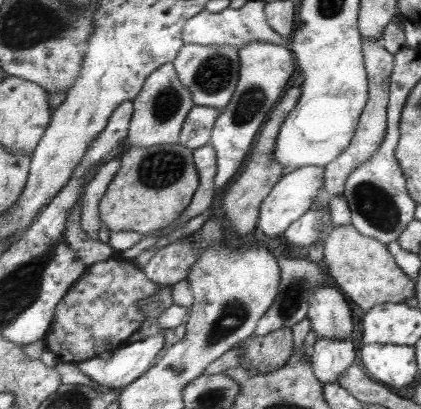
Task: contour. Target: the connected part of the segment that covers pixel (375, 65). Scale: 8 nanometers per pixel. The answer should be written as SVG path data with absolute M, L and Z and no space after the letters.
M363 39L362 52L364 53L364 66L366 67L368 79L368 100L363 113L360 115L351 143L343 151L342 155L339 155L339 157L331 161L324 168L325 178L323 186L325 186L325 190L327 190L331 197L337 196L337 194L343 196L343 188L345 188L347 176L351 175L351 172L355 171L356 168L359 168L363 161L367 161L367 159L375 154L385 139L388 126L386 113L389 92L387 87L394 66L394 54L387 51L379 42L379 39Z

